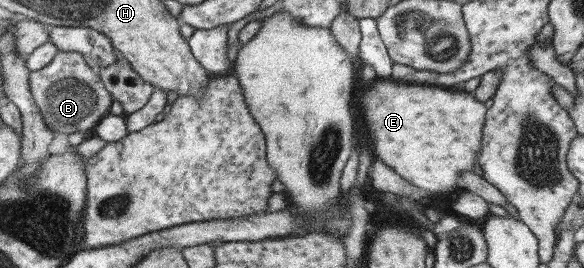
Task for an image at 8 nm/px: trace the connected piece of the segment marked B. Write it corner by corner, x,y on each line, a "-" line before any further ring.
58,50
43,68
29,72
27,88
42,115
43,123
53,124
57,131
67,135
76,129
82,133
89,132
109,112
113,101
109,91
100,82
96,69
87,66
85,59
76,52

